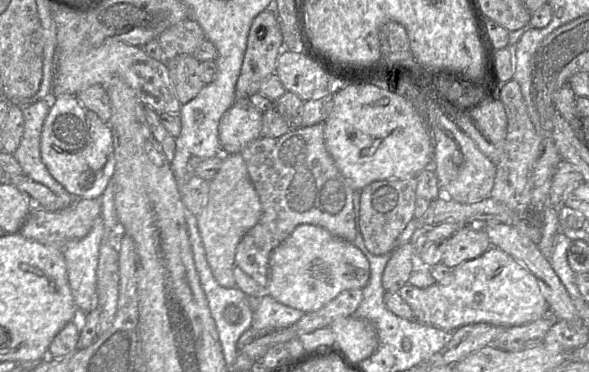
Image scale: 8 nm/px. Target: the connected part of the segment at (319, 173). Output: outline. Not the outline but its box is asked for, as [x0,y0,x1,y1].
[234,123,356,288]

